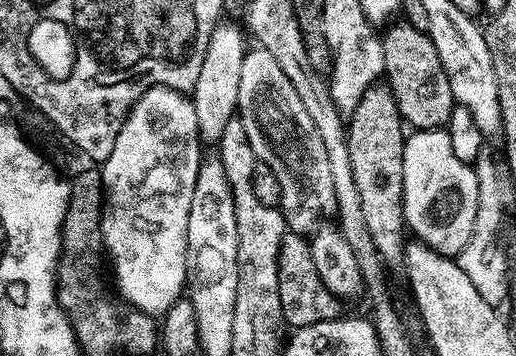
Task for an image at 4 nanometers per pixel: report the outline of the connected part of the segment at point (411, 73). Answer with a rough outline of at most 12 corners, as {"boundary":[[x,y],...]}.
{"boundary":[[383,31],[386,84],[413,131],[447,127],[451,94],[431,36]]}

